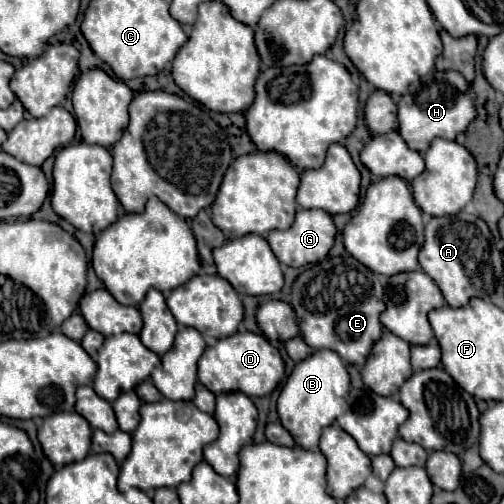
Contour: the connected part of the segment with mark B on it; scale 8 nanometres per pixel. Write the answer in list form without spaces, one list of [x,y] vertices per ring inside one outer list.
[[[317,350],[305,358],[305,362],[299,362],[285,382],[277,400],[279,420],[301,448],[315,448],[321,430],[331,426],[345,412],[349,390],[349,374],[339,354],[333,350]]]

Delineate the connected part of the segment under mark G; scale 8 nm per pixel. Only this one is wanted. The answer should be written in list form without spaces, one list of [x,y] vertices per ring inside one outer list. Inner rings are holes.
[[[299,210],[295,214],[295,222],[287,230],[271,230],[267,236],[267,242],[273,250],[273,254],[279,258],[279,262],[299,268],[305,264],[317,264],[321,258],[325,258],[333,246],[335,240],[335,224],[329,214],[323,210]]]

